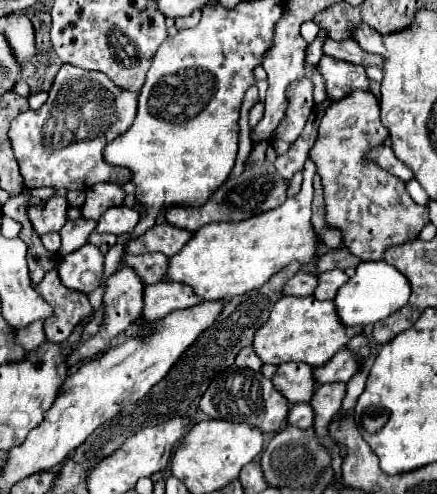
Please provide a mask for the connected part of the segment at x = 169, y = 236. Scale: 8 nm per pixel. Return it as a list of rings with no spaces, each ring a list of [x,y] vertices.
[[[168,222],[150,228],[146,234],[132,238],[126,246],[128,254],[144,254],[144,252],[162,252],[166,256],[178,254],[184,244],[192,238],[192,232],[180,230]]]

